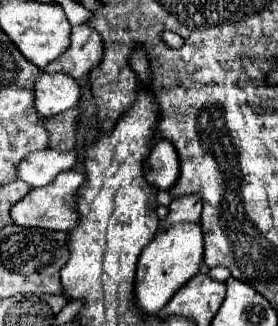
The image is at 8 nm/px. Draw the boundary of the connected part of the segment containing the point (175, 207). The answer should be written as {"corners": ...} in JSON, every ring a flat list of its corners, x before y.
{"corners":[[194,193,194,195,182,195,182,197,176,197,172,203,170,203,170,213,168,217,160,223,160,229,166,229,174,223,180,223,180,221,190,221,190,223,198,223,200,219,200,211,202,211,202,201,200,197]]}

